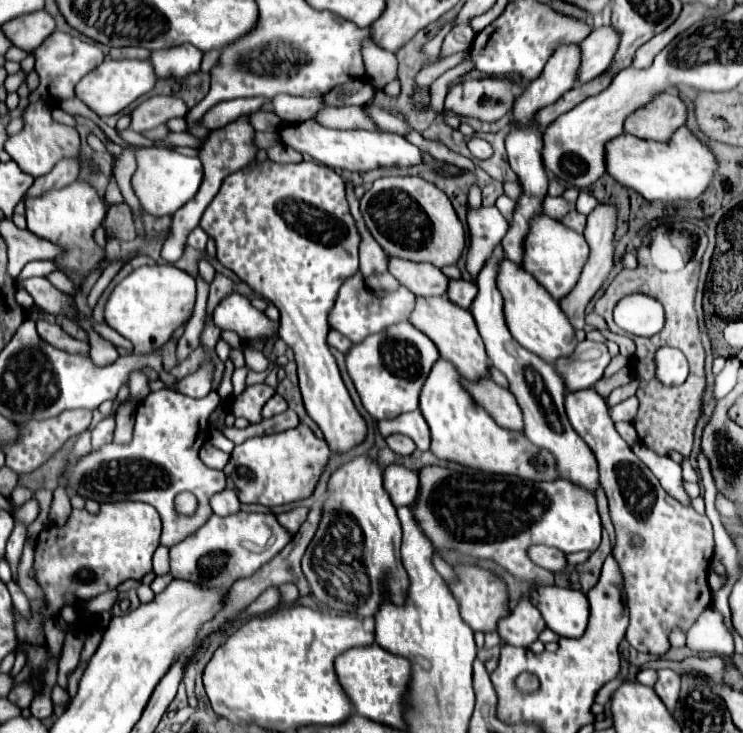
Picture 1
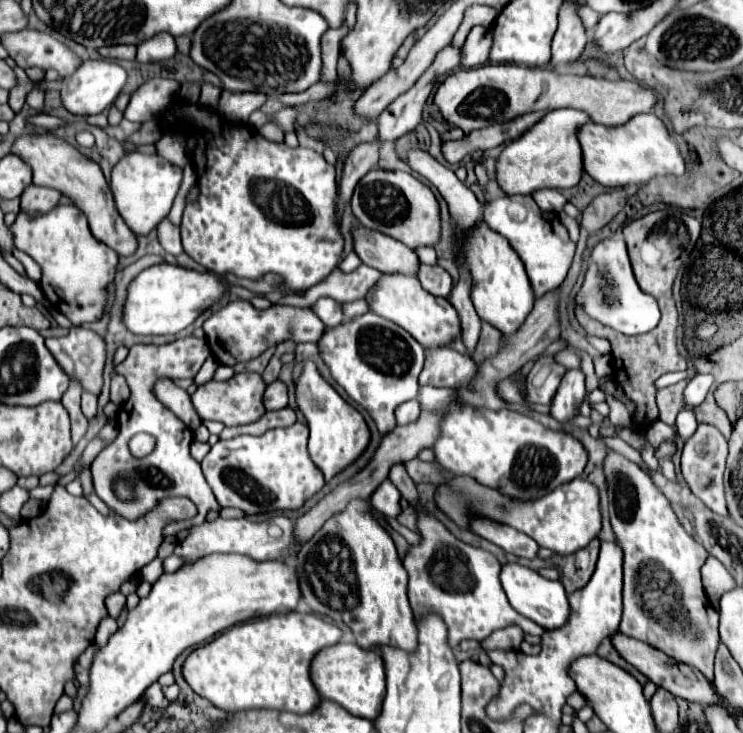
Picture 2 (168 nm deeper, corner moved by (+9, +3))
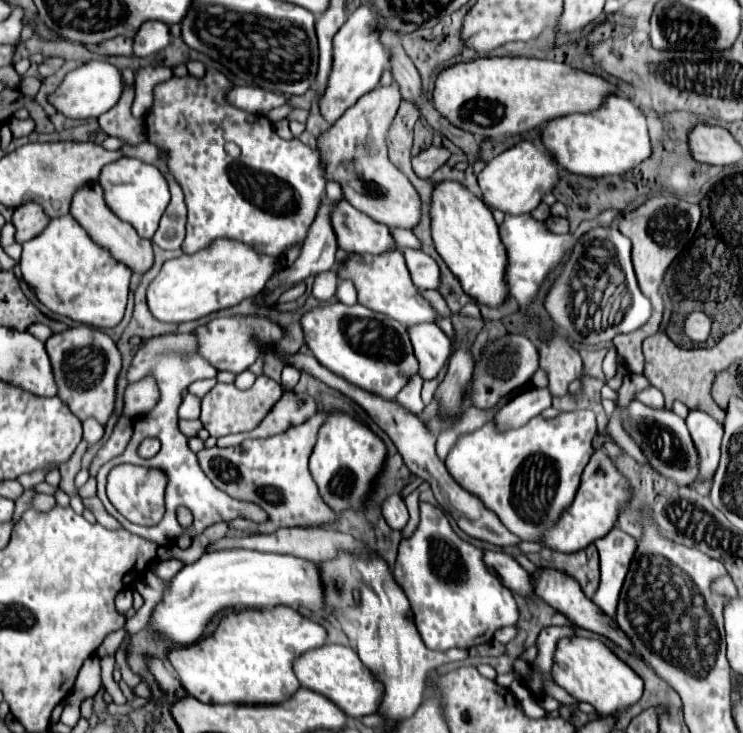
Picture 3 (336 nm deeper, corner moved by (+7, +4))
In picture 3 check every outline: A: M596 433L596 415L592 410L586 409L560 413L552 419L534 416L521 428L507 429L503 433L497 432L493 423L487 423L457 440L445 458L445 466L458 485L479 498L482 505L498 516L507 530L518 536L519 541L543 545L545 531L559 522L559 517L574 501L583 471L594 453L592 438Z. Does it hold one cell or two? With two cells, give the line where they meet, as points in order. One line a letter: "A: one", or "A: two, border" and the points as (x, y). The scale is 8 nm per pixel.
A: one

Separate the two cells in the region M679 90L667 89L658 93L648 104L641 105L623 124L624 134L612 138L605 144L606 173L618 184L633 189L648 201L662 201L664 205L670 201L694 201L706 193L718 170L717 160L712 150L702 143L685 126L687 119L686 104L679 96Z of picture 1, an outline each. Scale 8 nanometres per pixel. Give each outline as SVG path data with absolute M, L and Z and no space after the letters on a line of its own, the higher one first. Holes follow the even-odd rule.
M667 89L658 93L648 104L641 105L640 108L626 116L623 124L624 133L644 140L658 140L660 142L669 140L669 137L672 136L673 132L676 132L677 128L685 125L688 116L688 108L679 94L679 90Z
M686 126L677 128L669 140L644 140L630 134L620 134L605 144L606 173L618 184L633 189L648 201L662 201L664 205L670 201L694 201L706 193L712 179L718 170L717 160L712 150L694 136Z

